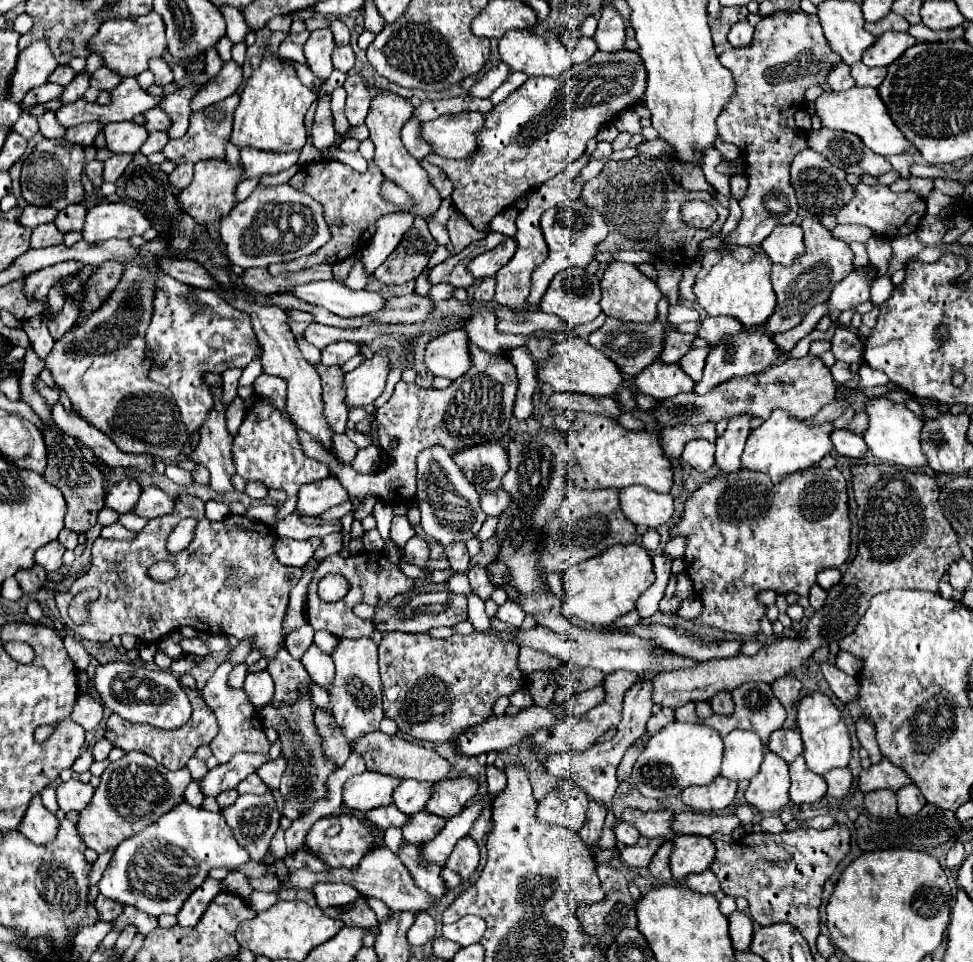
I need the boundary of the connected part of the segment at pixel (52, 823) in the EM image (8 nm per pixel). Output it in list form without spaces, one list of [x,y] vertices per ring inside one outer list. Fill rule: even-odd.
[[[40,796],[32,798],[28,810],[26,810],[26,816],[24,816],[24,822],[20,824],[20,832],[32,840],[34,844],[48,844],[56,838],[58,834],[58,818],[48,812],[40,800]]]

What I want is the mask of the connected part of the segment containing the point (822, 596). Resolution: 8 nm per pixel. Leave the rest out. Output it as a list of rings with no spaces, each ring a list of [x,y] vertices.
[[[818,584],[812,586],[812,590],[810,590],[810,606],[812,606],[814,610],[820,610],[822,604],[824,604],[824,600],[826,600],[826,590],[820,588]]]

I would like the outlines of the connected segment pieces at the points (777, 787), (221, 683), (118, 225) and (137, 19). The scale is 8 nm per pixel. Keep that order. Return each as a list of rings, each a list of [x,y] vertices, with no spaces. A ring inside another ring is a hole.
[[[766,750],[760,772],[750,780],[750,786],[746,790],[746,802],[758,812],[774,814],[790,804],[788,788],[788,764],[780,756]]]
[[[226,662],[220,664],[216,668],[216,672],[212,674],[212,678],[208,680],[206,688],[202,690],[202,696],[204,696],[204,702],[208,704],[208,708],[214,712],[216,720],[218,720],[218,736],[210,742],[210,748],[212,748],[212,754],[218,758],[220,764],[226,764],[232,760],[234,754],[238,752],[250,752],[250,754],[263,754],[267,753],[270,748],[270,743],[266,740],[266,734],[264,734],[264,726],[260,722],[260,716],[258,712],[252,708],[252,704],[248,702],[244,690],[240,688],[230,688],[228,686],[228,674],[230,674],[232,666],[228,666]]]
[[[116,202],[90,208],[82,234],[86,242],[102,242],[110,238],[128,240],[134,234],[144,234],[148,228],[150,220],[138,208]]]
[[[154,10],[144,14],[144,16],[128,16],[128,18],[110,18],[100,26],[100,32],[96,34],[96,38],[92,38],[92,48],[94,52],[98,52],[104,60],[106,66],[112,70],[118,70],[118,74],[122,78],[128,76],[138,76],[140,72],[144,72],[148,68],[148,60],[150,58],[160,58],[162,52],[166,50],[166,36],[164,36],[164,20],[160,14],[156,14]]]

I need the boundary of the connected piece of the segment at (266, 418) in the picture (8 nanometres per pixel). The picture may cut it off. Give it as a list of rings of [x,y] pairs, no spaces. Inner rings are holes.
[[[256,396],[254,404],[246,410],[246,416],[234,436],[232,446],[236,470],[246,480],[260,480],[268,488],[284,490],[288,496],[294,496],[298,488],[306,482],[316,482],[330,476],[326,464],[306,458],[302,446],[298,442],[296,426],[286,418],[284,412],[274,408],[266,398]]]

